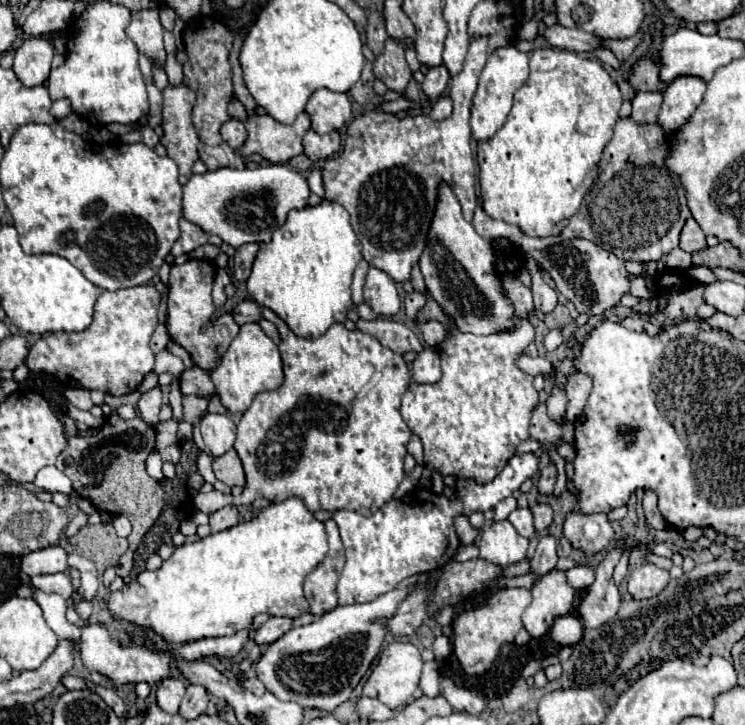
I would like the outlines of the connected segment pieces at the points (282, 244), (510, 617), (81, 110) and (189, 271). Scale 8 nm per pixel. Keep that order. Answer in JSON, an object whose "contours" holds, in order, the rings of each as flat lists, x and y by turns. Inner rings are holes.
{"contours":[[[323,200,317,206,305,206,291,210,287,222,273,232,271,242,259,246,259,254,253,262,253,272,247,280,249,296,265,308,271,308,299,338,319,338,335,322,347,320,351,306,351,280,357,262,361,260,359,240,349,224,349,212,335,202]],[[501,588,491,594,483,608,463,612,453,620,453,652,467,674,483,674,491,668,501,644,511,644,517,632,523,628,521,614,529,602,531,592,527,588]],[[109,2,93,4,83,16,75,18,65,34,67,60,57,70,51,70,47,80,51,100,67,98,75,114,89,124,133,124,149,110,145,82,137,64,137,46,125,34,129,10]],[[187,260,185,264,171,266,169,278,169,298,167,298,167,332,173,342,183,346,193,362,203,370,213,370,219,366,221,356,227,352,231,340,237,336,239,326,233,320,231,312,223,312,219,318,215,316,215,306,211,300,211,288,215,280,215,264,209,260]]]}

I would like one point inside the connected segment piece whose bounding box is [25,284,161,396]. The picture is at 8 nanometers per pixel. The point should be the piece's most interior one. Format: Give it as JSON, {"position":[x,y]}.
{"position":[113,355]}

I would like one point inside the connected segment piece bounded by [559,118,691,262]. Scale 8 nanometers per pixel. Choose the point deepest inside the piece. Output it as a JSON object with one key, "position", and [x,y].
{"position":[636,209]}

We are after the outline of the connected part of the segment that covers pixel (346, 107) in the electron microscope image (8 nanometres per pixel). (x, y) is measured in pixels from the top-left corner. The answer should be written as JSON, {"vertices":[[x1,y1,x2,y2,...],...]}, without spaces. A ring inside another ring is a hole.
{"vertices":[[321,88,313,92,305,106,305,112,311,118,311,128,315,132,329,134,351,120,351,102,347,94]]}

